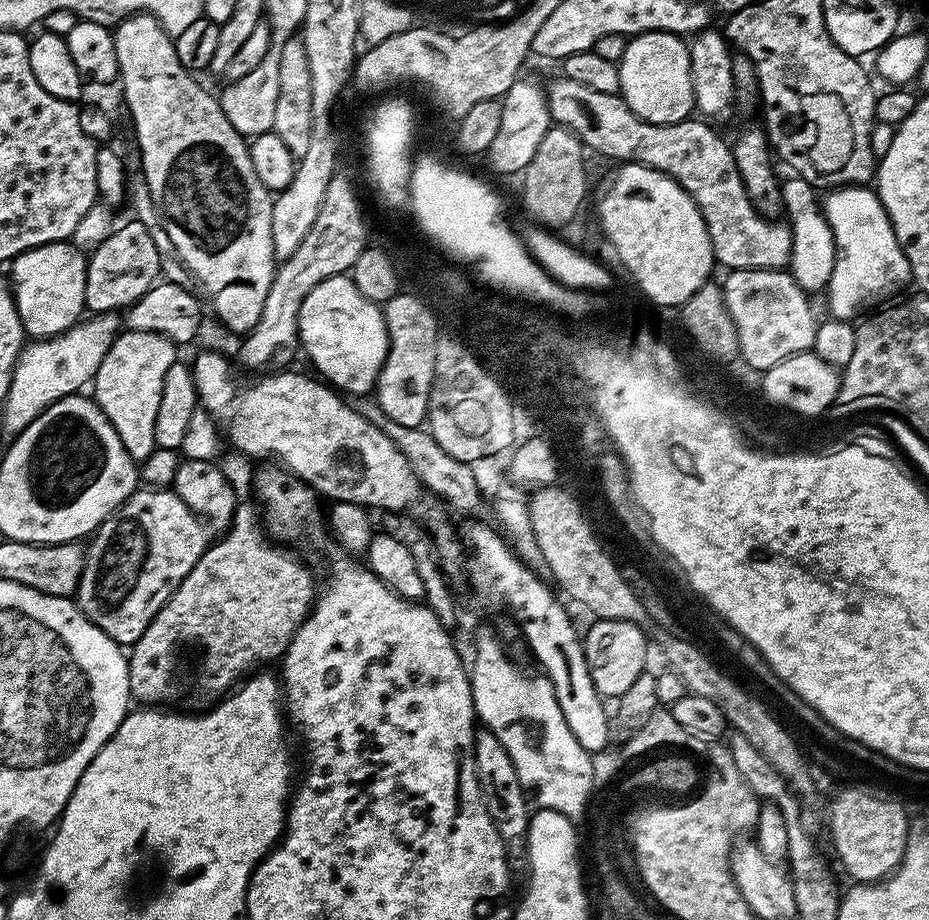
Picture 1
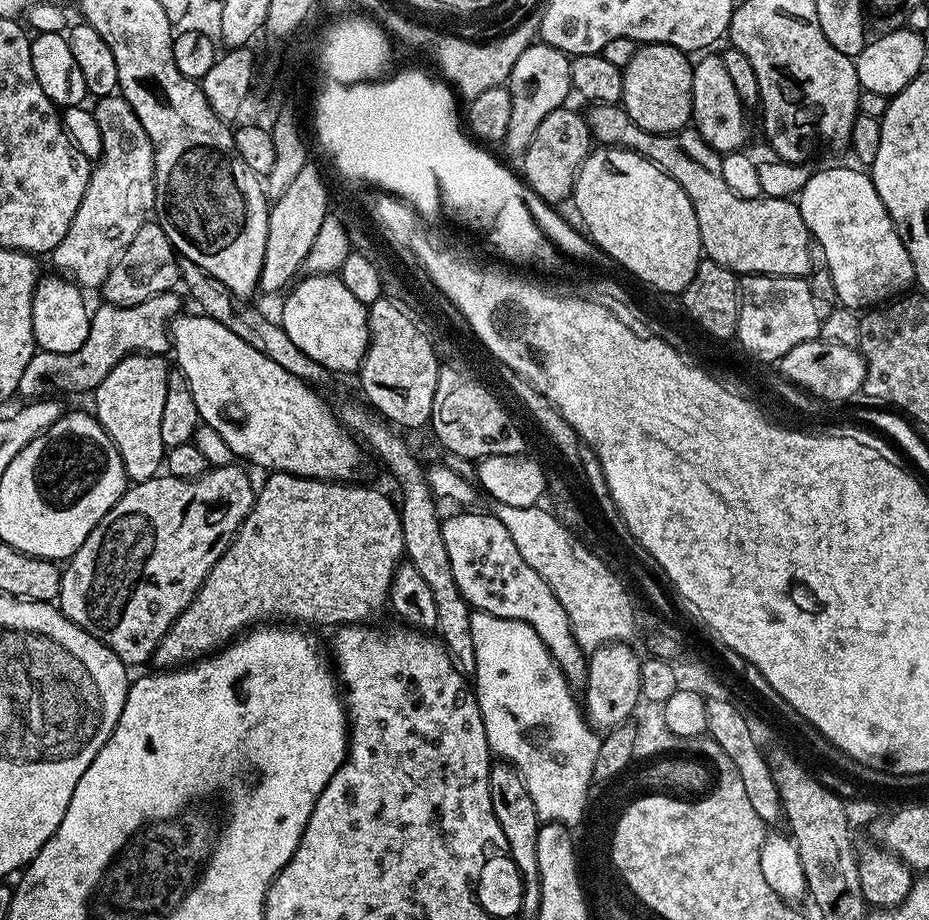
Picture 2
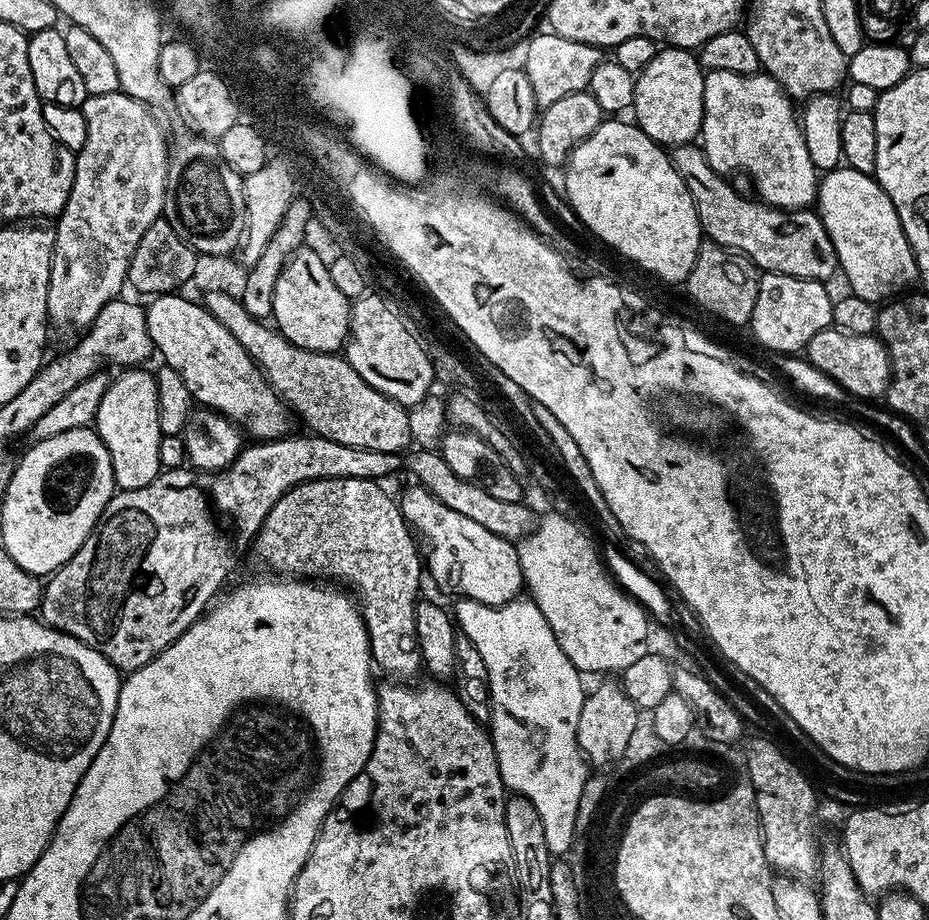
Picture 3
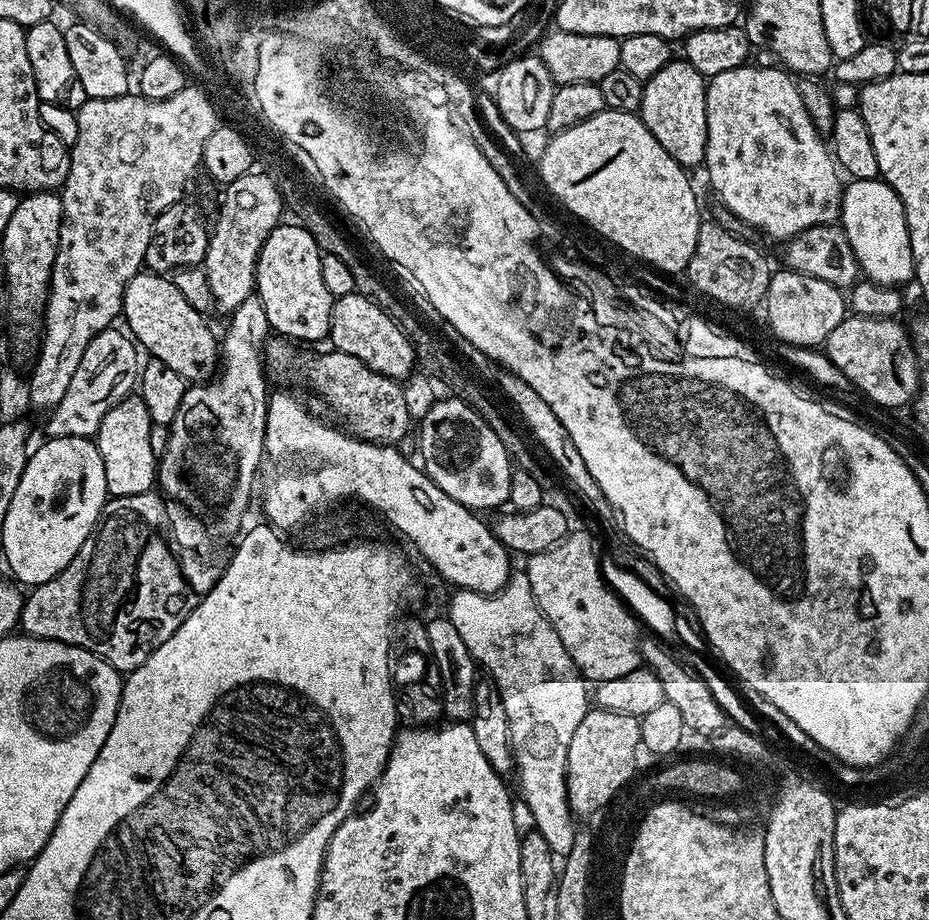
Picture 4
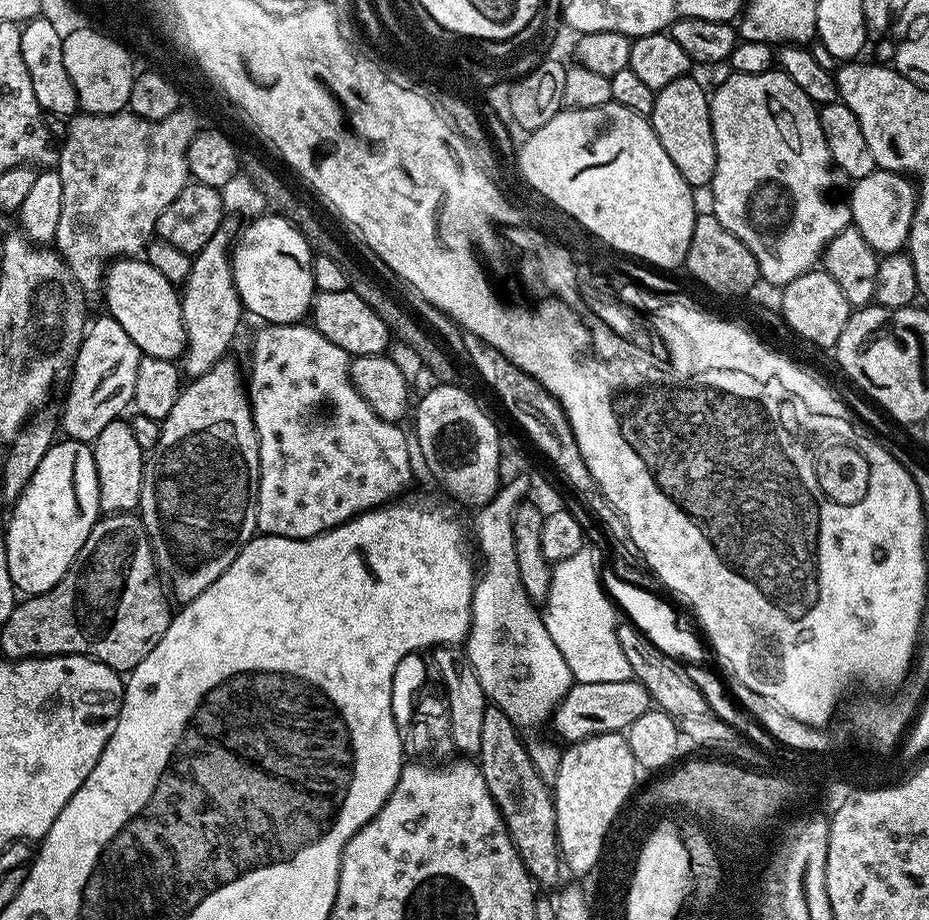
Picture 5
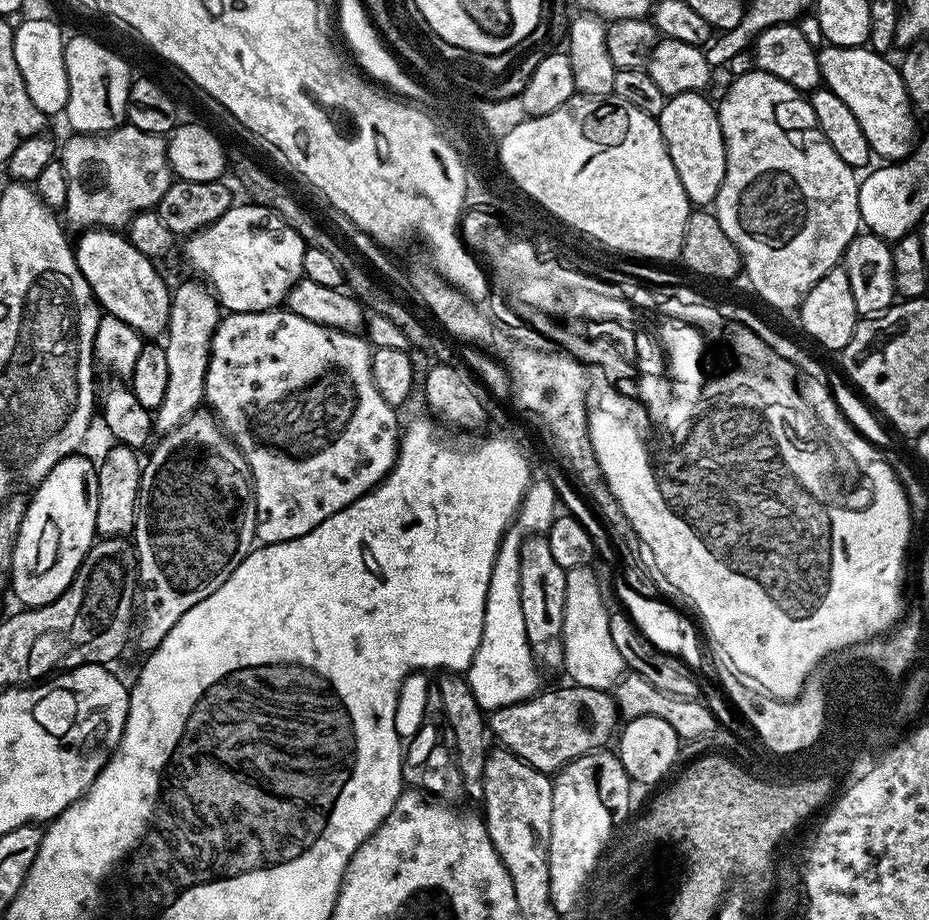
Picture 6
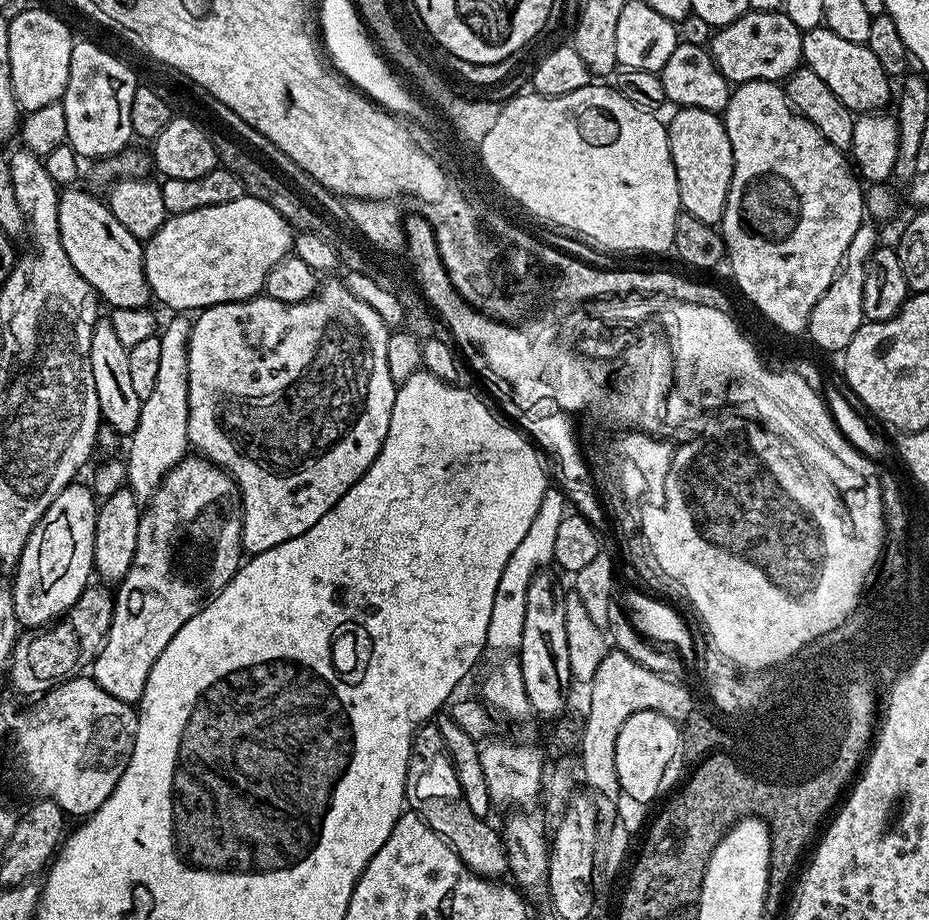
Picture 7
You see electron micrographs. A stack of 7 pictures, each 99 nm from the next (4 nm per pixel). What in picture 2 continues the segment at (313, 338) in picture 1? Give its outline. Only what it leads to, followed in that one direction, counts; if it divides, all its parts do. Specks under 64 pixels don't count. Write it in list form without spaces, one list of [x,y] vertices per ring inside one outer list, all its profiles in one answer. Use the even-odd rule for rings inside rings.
[[[308,274],[303,278],[297,279],[283,297],[284,309],[278,315],[279,323],[286,330],[290,342],[294,342],[298,350],[310,354],[310,358],[323,368],[337,374],[355,373],[368,349],[367,307],[346,290],[339,275]]]

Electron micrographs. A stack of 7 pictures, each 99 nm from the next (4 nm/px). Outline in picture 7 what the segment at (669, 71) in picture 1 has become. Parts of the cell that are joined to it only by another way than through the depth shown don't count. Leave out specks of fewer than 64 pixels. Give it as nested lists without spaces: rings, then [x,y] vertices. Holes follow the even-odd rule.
[[[677,107],[672,121],[667,121],[668,145],[674,170],[678,174],[678,194],[683,211],[698,222],[719,225],[724,216],[726,194],[730,190],[734,158],[730,150],[730,138],[724,129],[723,119],[710,110]]]

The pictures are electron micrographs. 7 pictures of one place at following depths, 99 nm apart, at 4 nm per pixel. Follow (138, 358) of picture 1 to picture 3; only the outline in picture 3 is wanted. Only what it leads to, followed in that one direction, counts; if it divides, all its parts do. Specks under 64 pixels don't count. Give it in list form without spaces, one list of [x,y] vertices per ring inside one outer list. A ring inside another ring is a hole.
[[[132,366],[127,370],[121,371],[124,373],[117,380],[113,379],[109,383],[106,394],[102,394],[94,421],[96,433],[98,433],[100,441],[104,443],[106,450],[110,454],[116,487],[126,492],[138,490],[142,486],[154,482],[154,478],[160,475],[162,471],[159,456],[162,433],[158,422],[158,386],[156,385],[155,375],[151,371],[147,372],[146,369],[147,367],[144,366]]]

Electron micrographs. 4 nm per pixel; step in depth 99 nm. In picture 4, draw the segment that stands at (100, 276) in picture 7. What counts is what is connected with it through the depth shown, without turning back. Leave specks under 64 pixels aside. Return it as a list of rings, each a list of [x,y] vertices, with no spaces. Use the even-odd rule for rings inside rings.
[[[141,270],[124,288],[122,320],[128,323],[127,331],[141,349],[148,351],[153,360],[166,362],[170,370],[182,374],[189,382],[207,382],[217,375],[220,363],[218,336],[208,329],[205,317],[171,282],[167,275]]]

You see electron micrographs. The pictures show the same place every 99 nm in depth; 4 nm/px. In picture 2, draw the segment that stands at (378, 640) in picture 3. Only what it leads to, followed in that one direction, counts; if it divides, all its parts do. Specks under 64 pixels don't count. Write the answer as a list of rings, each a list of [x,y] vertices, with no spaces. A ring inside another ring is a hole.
[[[272,472],[269,480],[259,485],[256,493],[256,501],[250,510],[250,514],[244,519],[244,525],[236,532],[230,547],[222,554],[218,562],[210,570],[210,574],[202,582],[202,586],[196,591],[196,597],[178,614],[178,618],[170,626],[170,630],[158,642],[158,646],[152,651],[151,663],[160,670],[171,670],[181,666],[187,666],[195,661],[205,659],[214,652],[232,643],[245,630],[253,626],[263,625],[265,622],[276,622],[279,616],[285,616],[285,621],[304,624],[332,624],[331,626],[343,626],[351,623],[368,622],[379,614],[383,608],[390,604],[390,593],[396,579],[396,573],[405,559],[404,538],[402,536],[402,522],[400,521],[400,509],[397,501],[392,500],[384,492],[376,488],[367,488],[357,482],[341,482],[338,480],[314,480],[311,476],[292,476],[288,472]]]

